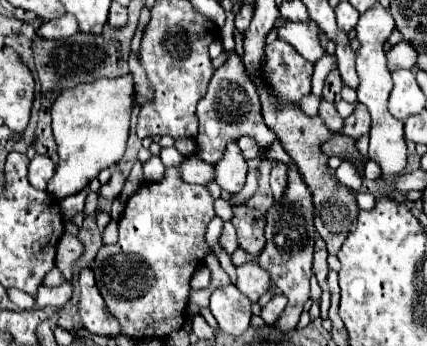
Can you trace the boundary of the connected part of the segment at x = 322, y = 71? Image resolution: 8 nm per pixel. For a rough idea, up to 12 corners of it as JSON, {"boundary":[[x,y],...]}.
{"boundary":[[323,56],[315,64],[311,94],[321,98],[323,80],[333,68],[335,58]]}

